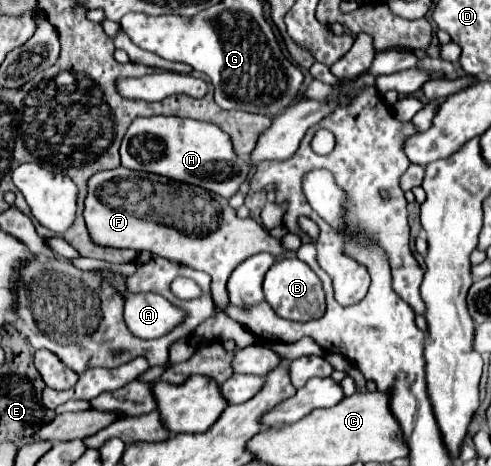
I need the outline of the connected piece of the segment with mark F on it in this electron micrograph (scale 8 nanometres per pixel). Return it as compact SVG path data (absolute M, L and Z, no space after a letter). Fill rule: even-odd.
M125 167L107 169L95 173L87 181L87 197L83 219L93 243L101 247L151 251L153 257L167 257L181 261L181 265L205 271L211 275L211 293L215 311L209 319L197 327L194 336L205 341L235 341L237 347L247 347L255 343L255 335L243 325L229 319L225 305L229 303L225 283L233 269L251 255L271 253L279 257L285 253L281 241L271 237L253 219L239 219L235 209L229 207L227 199L213 195L201 187L191 187L187 183L177 183L167 177L133 171Z

